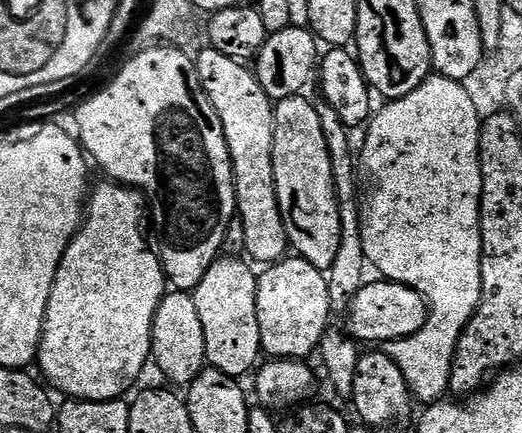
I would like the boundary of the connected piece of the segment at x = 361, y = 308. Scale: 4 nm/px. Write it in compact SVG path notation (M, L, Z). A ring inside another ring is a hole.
M364 282L357 297L353 297L345 316L347 331L352 335L348 336L360 344L367 343L363 345L395 343L398 339L404 339L420 331L427 320L427 300L421 293L400 283L378 282Z

